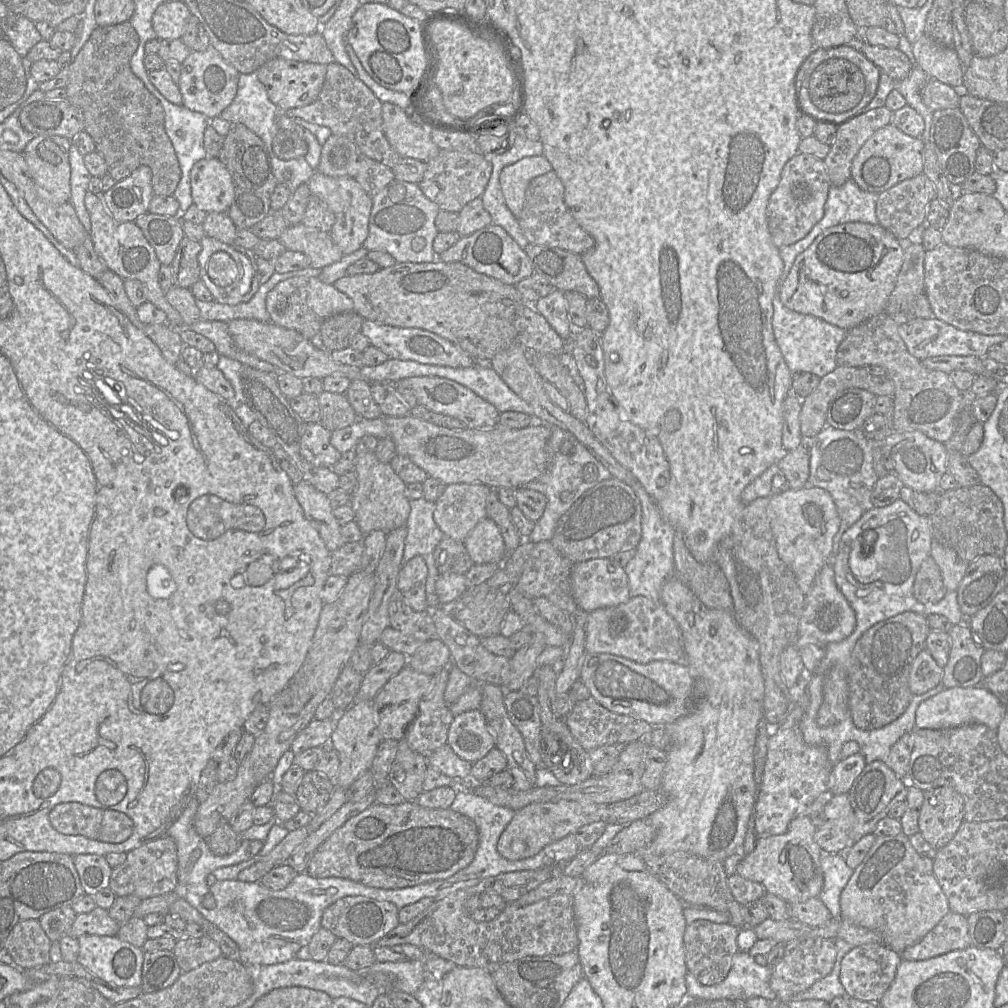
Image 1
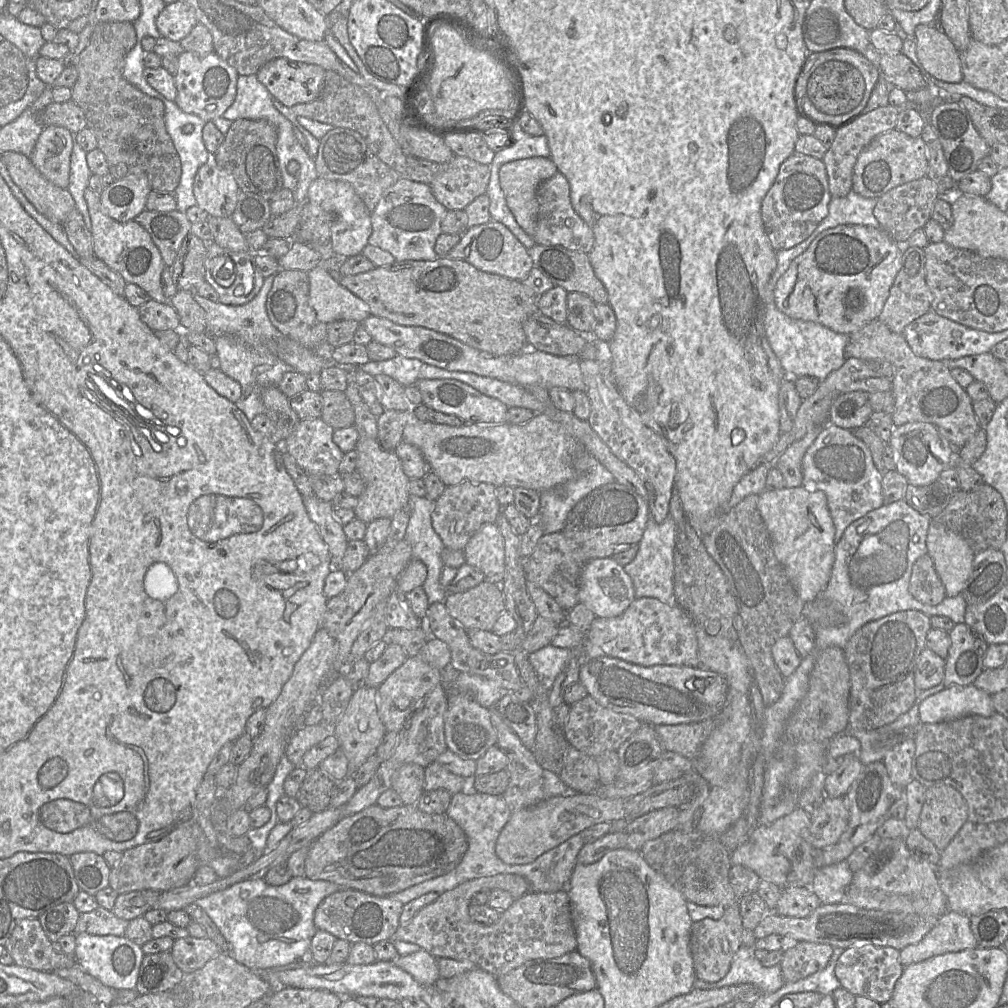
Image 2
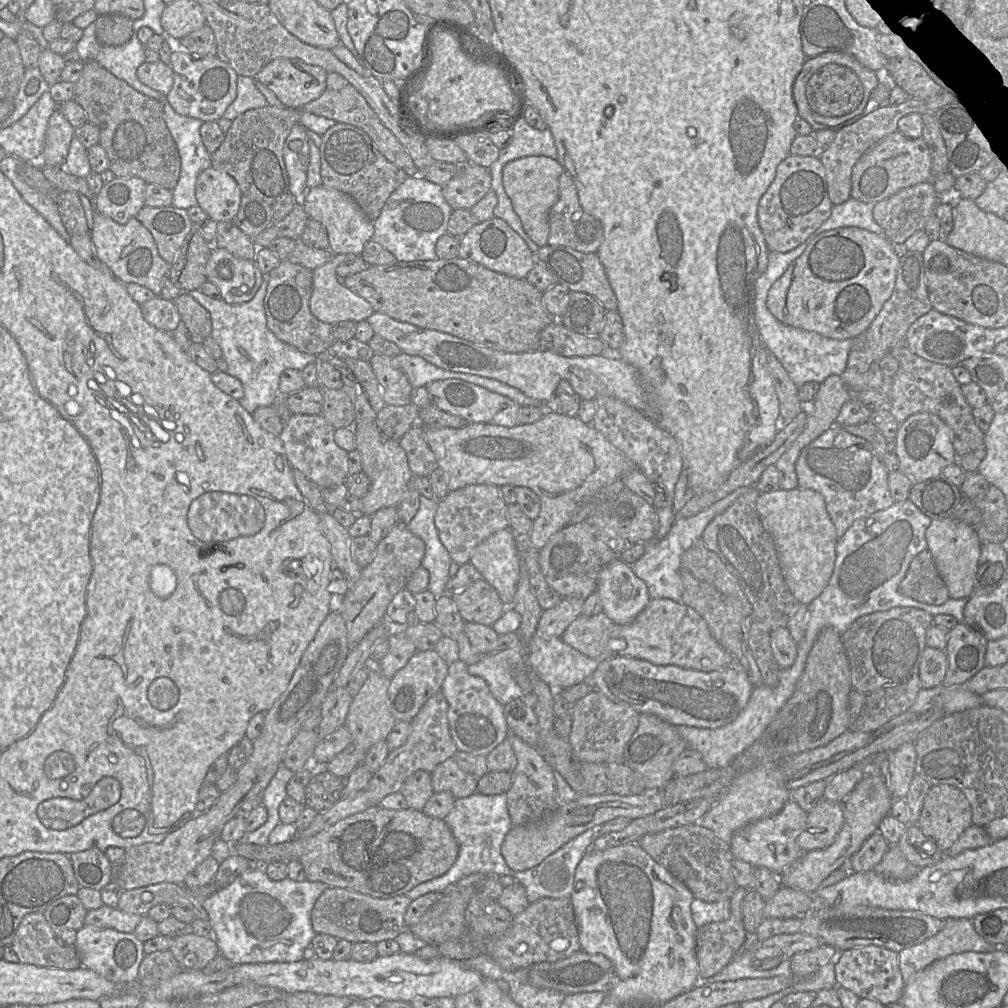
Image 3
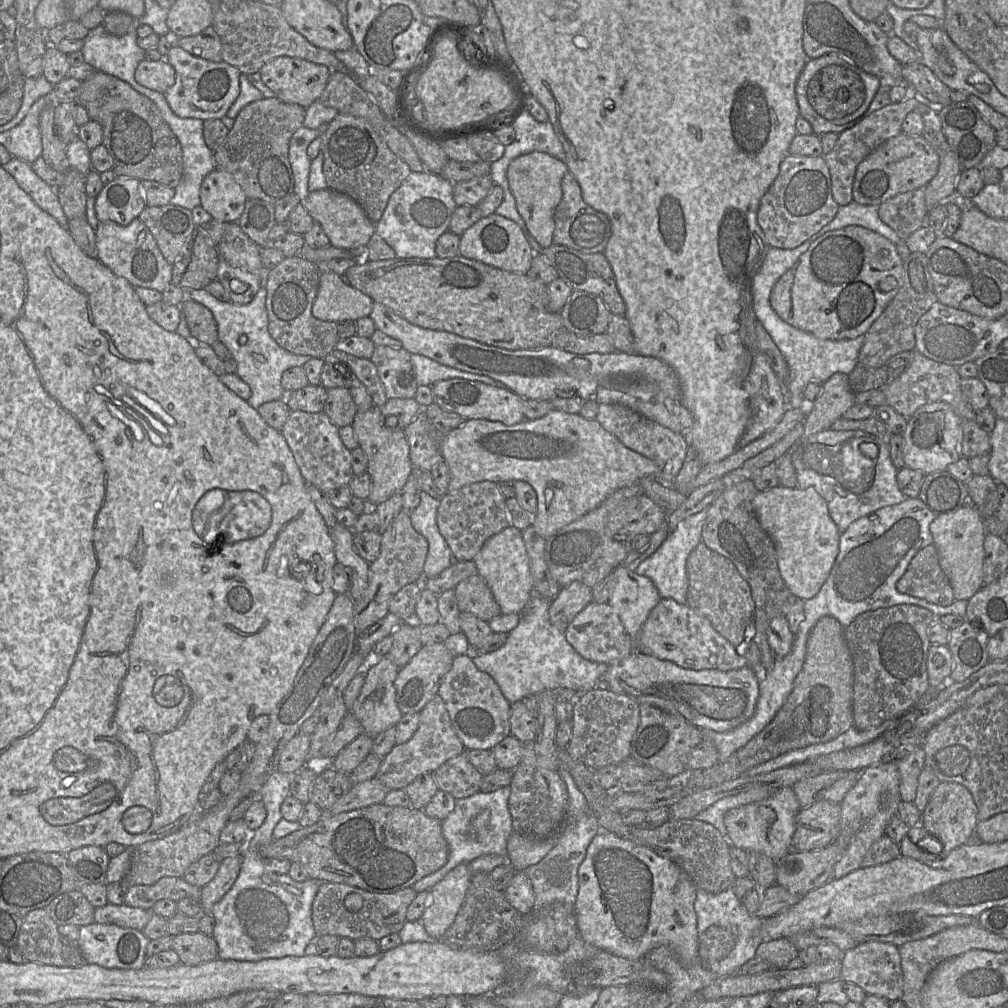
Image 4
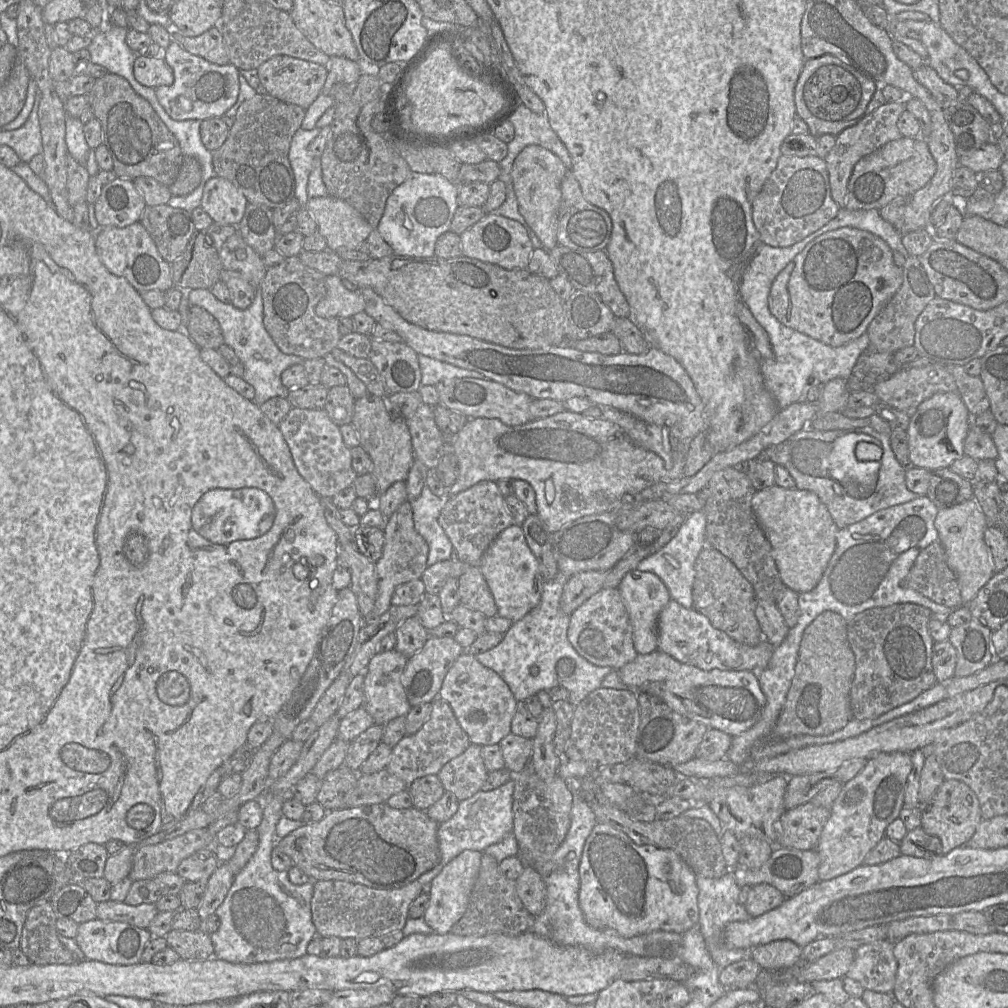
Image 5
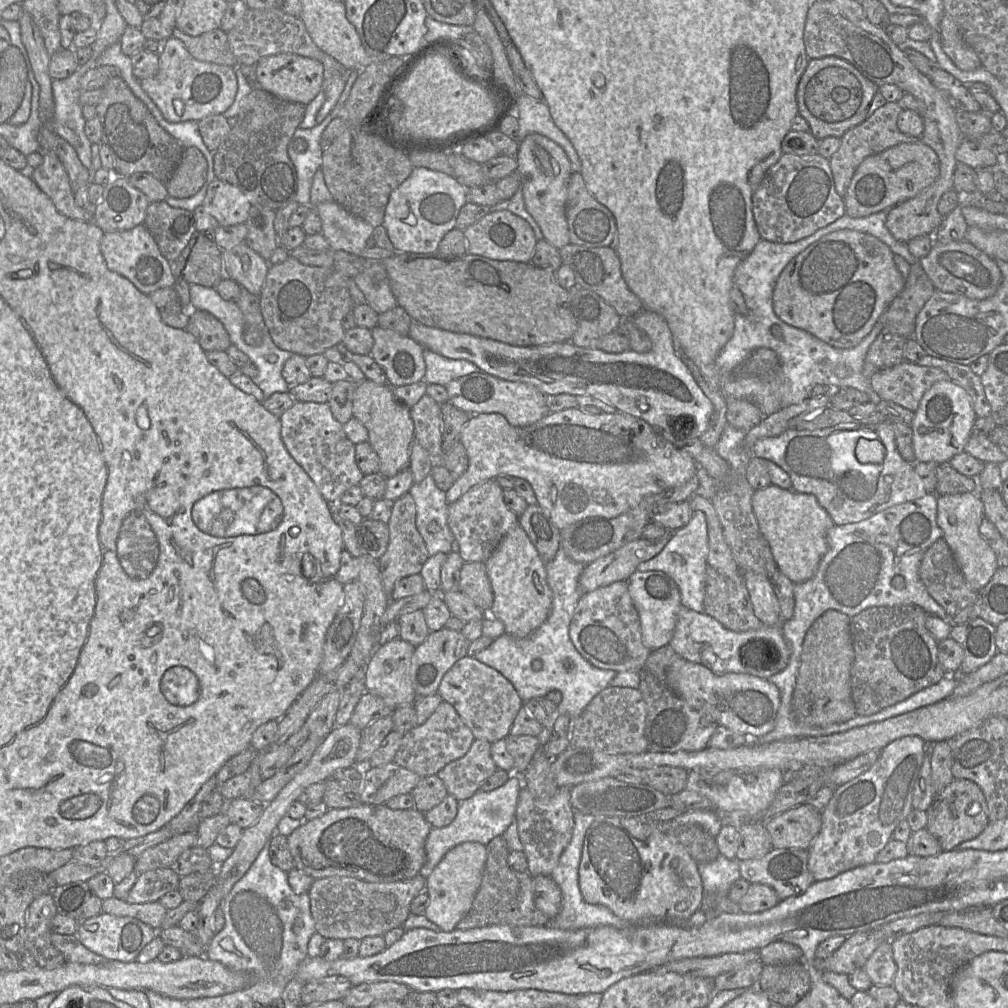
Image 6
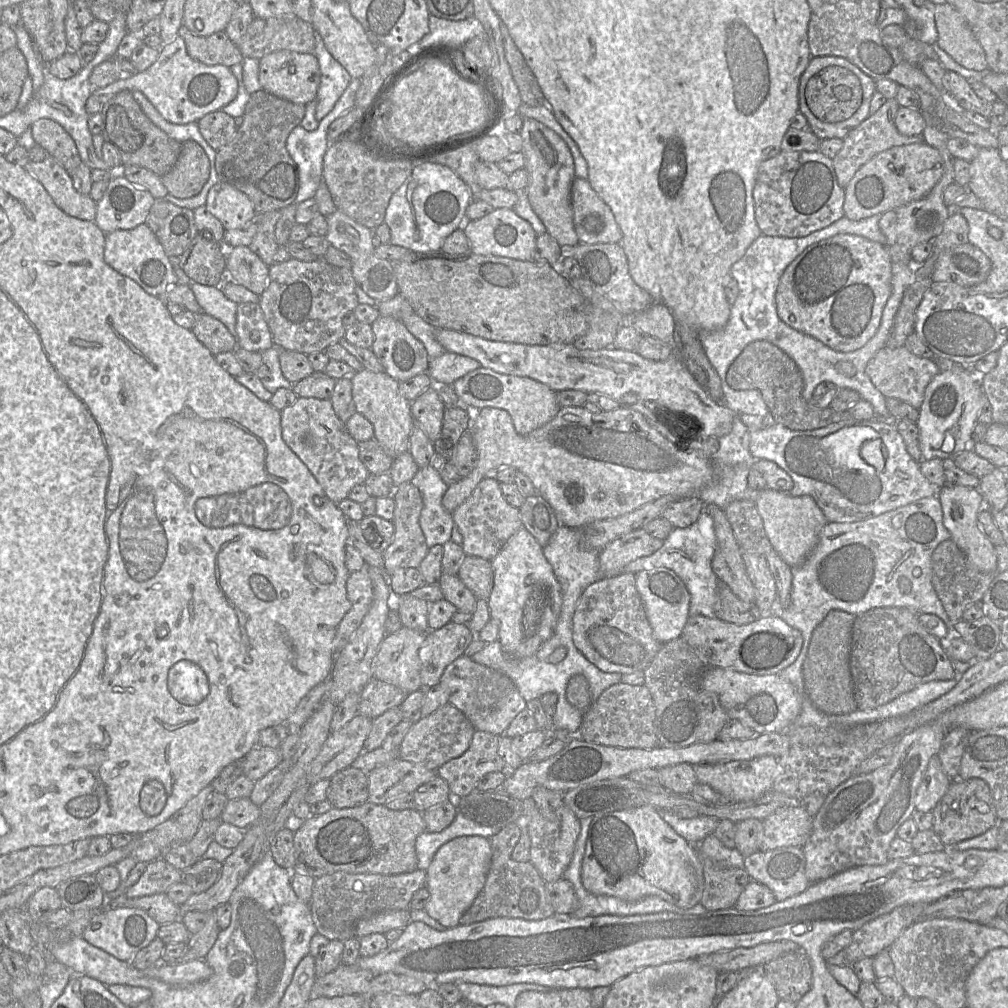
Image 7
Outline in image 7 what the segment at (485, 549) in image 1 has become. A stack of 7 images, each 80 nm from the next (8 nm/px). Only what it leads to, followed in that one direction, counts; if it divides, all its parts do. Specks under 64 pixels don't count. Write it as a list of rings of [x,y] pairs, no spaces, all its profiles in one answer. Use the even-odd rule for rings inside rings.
[[[523,526],[490,561],[494,584],[488,599],[490,617],[498,624],[502,650],[515,658],[534,655],[553,634],[562,605],[562,593],[543,548]]]

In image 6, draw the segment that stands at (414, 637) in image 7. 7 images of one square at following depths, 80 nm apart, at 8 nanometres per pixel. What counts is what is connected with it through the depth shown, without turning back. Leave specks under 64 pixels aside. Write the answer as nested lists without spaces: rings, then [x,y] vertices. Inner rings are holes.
[[[399,637],[384,645],[379,645],[362,671],[366,690],[384,699],[393,709],[402,705],[414,704],[418,698],[411,679],[414,651],[415,647],[412,644]]]

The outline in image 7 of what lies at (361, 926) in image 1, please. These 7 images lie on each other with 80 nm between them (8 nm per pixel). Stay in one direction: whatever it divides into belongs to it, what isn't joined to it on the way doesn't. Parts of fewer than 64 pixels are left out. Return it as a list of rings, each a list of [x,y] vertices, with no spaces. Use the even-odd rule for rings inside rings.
[[[418,868],[412,872],[394,875],[335,872],[320,876],[315,879],[312,889],[312,898],[309,905],[316,929],[319,934],[322,934],[329,940],[346,941],[355,937],[355,928],[361,919],[389,910],[410,909],[410,902],[414,893],[420,888],[426,886],[426,880],[426,871]]]

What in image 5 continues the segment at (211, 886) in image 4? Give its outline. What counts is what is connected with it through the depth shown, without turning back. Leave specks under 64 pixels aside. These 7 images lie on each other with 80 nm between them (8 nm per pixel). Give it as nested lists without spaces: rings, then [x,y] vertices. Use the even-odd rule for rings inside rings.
[[[227,862],[220,863],[215,871],[211,874],[208,881],[206,882],[206,888],[204,892],[204,897],[200,906],[198,907],[198,915],[201,920],[201,928],[203,922],[212,914],[215,913],[216,909],[224,901],[229,889],[231,888],[235,876],[232,874]]]

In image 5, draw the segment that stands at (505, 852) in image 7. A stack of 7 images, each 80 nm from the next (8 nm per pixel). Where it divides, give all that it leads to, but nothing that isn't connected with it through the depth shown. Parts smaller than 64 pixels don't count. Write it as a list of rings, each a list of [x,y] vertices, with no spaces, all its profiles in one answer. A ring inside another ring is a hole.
[[[483,853],[468,907],[461,919],[452,926],[450,933],[478,937],[491,934],[516,936],[533,928],[535,916],[522,904],[516,892],[516,881],[505,878],[500,872],[499,864],[494,857]]]

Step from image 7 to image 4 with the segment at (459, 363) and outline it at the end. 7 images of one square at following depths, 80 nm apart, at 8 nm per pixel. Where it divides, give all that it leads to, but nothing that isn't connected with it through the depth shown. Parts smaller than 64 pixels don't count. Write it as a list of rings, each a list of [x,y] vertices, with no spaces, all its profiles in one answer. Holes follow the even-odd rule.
[[[412,354],[411,362],[418,386],[432,386],[439,381],[462,378],[492,386],[505,387],[502,383],[495,381],[488,376],[465,372],[445,366],[420,354]]]

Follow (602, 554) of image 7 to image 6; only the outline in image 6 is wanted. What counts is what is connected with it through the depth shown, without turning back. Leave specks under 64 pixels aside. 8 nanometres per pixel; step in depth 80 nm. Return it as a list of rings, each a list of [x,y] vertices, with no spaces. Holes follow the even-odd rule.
[[[667,530],[657,540],[641,537],[586,565],[579,578],[582,592],[588,593],[613,582],[627,580],[638,564],[655,557],[663,550],[673,533]]]

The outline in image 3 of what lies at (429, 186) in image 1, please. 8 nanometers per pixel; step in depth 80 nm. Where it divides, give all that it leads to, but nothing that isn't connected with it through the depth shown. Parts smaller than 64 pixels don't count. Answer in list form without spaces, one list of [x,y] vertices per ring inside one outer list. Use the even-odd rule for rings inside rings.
[[[471,161],[455,164],[460,164],[459,171],[442,186],[442,193],[453,210],[470,210],[492,190],[490,170]]]

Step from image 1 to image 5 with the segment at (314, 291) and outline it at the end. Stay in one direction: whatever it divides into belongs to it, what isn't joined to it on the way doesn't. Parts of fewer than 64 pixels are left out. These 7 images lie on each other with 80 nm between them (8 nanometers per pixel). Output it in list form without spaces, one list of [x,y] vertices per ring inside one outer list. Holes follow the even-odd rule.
[[[338,275],[326,277],[326,294],[316,305],[315,312],[322,318],[353,317],[365,311],[365,301],[359,290],[345,288]]]

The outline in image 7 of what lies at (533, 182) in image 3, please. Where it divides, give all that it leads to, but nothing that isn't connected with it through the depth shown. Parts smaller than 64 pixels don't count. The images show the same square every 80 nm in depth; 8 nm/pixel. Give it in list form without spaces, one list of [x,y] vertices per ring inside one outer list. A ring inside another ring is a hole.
[[[523,118],[520,135],[522,137],[520,152],[524,155],[524,168],[529,174],[526,193],[533,211],[544,224],[546,232],[561,247],[579,244],[571,205],[571,187],[575,178],[574,162],[567,144],[553,130],[532,118]]]

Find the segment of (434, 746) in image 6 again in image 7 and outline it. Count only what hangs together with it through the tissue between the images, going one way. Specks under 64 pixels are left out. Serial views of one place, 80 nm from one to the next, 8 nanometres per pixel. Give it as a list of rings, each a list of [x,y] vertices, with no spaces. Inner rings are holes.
[[[447,703],[412,725],[398,749],[398,755],[402,760],[438,770],[443,764],[461,756],[468,749],[474,732],[475,728],[466,716],[453,704]]]

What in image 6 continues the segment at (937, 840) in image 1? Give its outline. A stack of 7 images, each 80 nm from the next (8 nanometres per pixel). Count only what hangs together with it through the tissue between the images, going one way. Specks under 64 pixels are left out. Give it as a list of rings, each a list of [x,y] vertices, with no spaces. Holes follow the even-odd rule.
[[[954,779],[939,792],[926,810],[926,830],[939,842],[943,851],[952,851],[965,841],[976,838],[989,824],[989,810],[981,788],[967,779]]]

